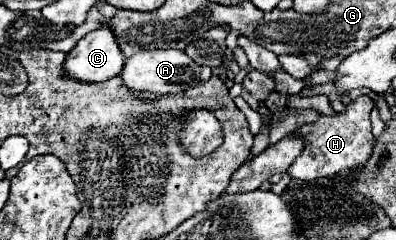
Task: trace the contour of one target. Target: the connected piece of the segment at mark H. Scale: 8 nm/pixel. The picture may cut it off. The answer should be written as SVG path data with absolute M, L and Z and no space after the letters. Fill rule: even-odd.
M359 96L341 114L321 116L317 122L299 128L299 134L305 134L307 144L305 150L289 168L293 178L313 180L321 176L335 176L349 168L365 164L369 154L373 152L373 134L371 134L371 120L369 120L371 108L373 108L373 100L369 96Z

